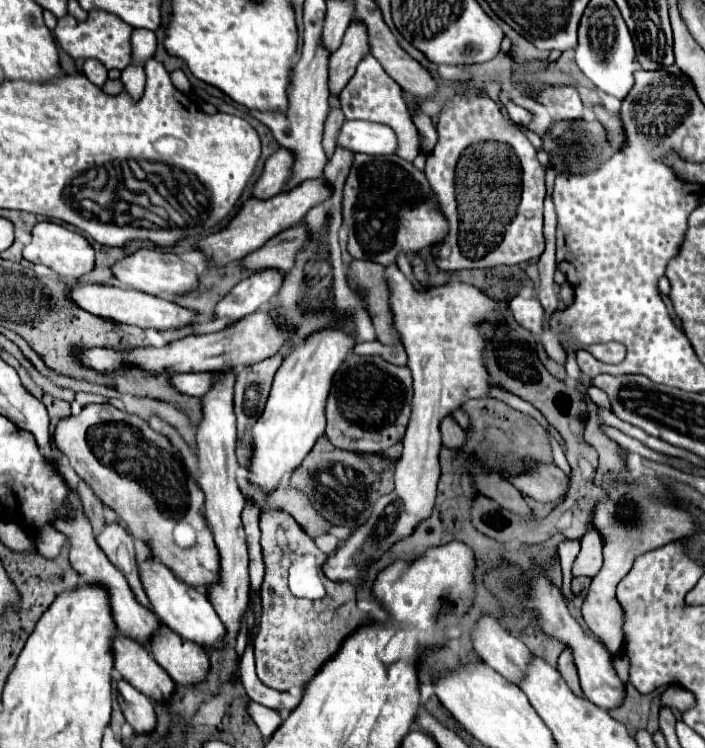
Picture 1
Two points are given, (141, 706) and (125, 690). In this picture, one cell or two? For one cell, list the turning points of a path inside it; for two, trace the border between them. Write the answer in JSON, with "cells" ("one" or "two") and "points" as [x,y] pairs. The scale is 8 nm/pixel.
{"cells":"one","points":[[135,698]]}

